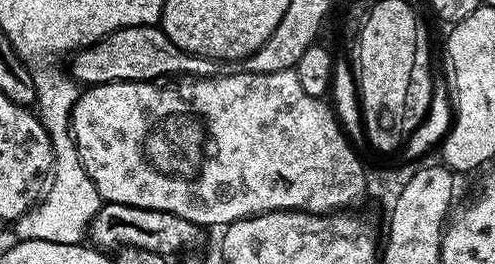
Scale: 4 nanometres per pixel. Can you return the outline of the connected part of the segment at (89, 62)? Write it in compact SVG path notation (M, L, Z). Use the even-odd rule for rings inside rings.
M160 26L124 27L104 35L90 47L80 48L72 56L73 64L67 67L68 74L78 84L95 83L138 83L144 79L161 81L166 77L179 75L216 75L219 63L203 55L192 55L175 45L161 30Z

